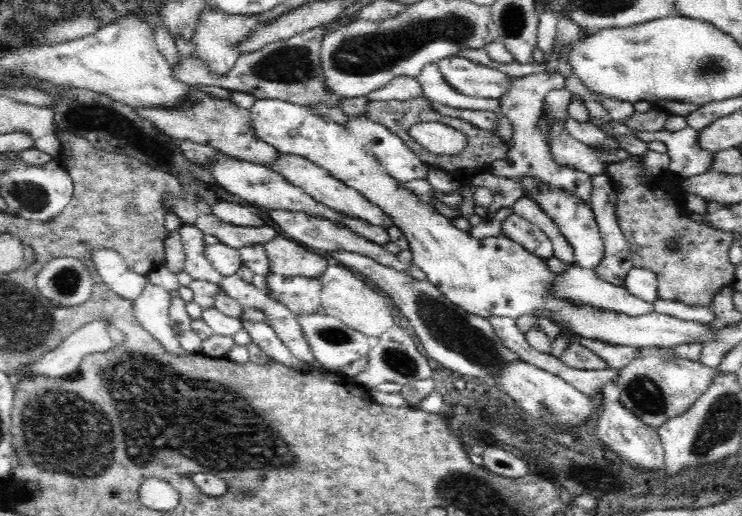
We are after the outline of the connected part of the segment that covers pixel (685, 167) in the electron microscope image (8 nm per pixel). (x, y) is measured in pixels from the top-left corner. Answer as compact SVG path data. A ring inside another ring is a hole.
M689 126L679 131L668 131L665 128L658 132L634 131L636 137L644 142L660 141L667 146L670 157L669 171L680 179L704 174L712 168L715 152L700 145L699 130Z

